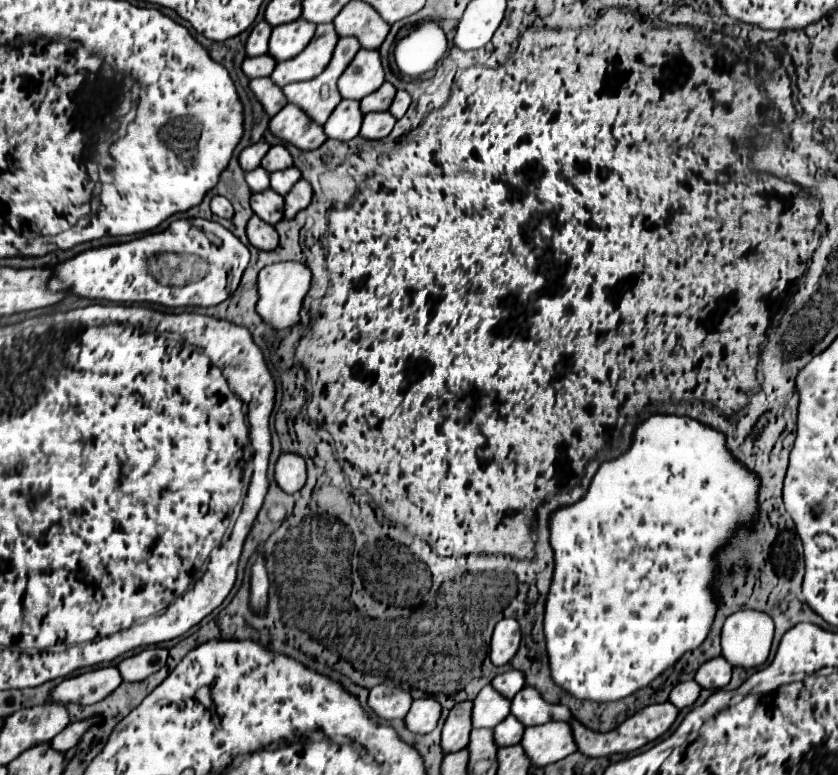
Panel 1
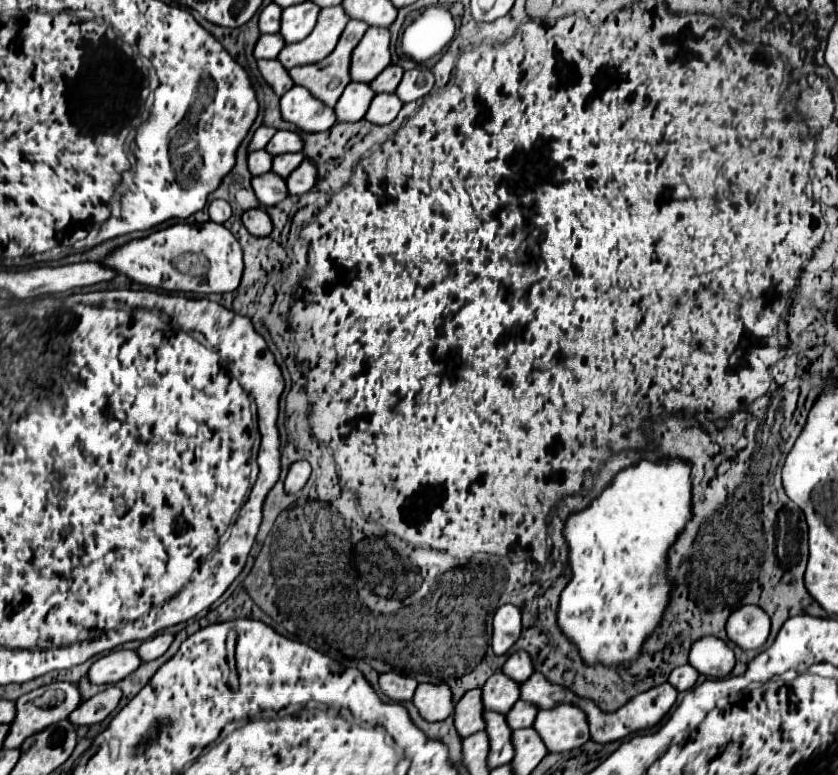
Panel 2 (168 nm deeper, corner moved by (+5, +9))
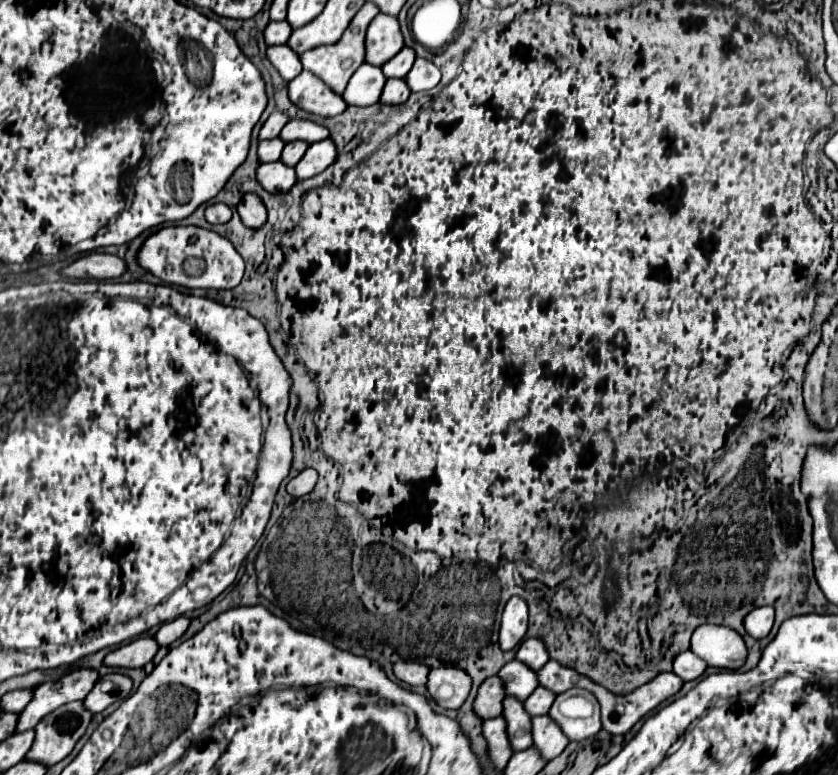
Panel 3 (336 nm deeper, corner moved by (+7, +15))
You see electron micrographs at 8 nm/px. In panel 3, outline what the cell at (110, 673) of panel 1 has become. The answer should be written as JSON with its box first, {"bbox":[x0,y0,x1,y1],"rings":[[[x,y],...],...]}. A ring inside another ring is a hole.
{"bbox":[105,637,159,667],"rings":[[[139,637],[127,645],[117,647],[105,657],[105,665],[109,667],[141,667],[149,663],[159,651],[159,643],[153,637]]]}

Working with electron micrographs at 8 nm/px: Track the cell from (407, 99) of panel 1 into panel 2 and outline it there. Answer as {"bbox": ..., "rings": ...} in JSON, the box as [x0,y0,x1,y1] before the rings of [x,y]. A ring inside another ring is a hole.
{"bbox":[395,69,435,103],"rings":[[[411,69],[411,71],[405,71],[395,93],[399,95],[399,99],[403,103],[417,101],[431,91],[433,83],[435,83],[435,79],[429,69]]]}

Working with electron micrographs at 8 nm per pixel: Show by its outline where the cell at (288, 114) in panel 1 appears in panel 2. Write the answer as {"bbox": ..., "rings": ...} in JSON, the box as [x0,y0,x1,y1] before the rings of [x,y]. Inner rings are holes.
{"bbox":[281,85,337,133],"rings":[[[295,85],[281,97],[281,117],[305,133],[327,131],[337,119],[331,107],[319,103],[307,89]]]}

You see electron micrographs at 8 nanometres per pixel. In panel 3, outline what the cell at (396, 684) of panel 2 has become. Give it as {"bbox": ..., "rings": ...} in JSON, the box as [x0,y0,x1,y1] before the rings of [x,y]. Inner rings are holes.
{"bbox":[393,661,429,687],"rings":[[[397,661],[393,669],[395,669],[395,675],[397,675],[401,681],[405,681],[405,683],[409,683],[409,685],[413,685],[413,687],[427,683],[429,667],[423,665],[423,663],[415,663],[415,661],[409,661],[409,663],[407,663],[407,661]]]}

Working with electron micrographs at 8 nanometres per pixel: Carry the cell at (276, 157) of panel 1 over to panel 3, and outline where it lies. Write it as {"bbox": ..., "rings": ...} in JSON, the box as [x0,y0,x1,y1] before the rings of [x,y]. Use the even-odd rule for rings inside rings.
{"bbox":[279,119,329,141],"rings":[[[291,119],[279,135],[283,141],[323,141],[329,137],[329,129],[311,119]]]}

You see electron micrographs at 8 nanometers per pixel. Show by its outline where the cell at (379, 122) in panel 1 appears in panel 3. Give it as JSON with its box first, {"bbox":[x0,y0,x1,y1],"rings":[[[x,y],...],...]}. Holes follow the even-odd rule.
{"bbox":[381,79,409,105],"rings":[[[387,79],[383,95],[381,95],[381,103],[391,103],[391,105],[399,105],[405,103],[409,97],[409,87],[405,83],[405,79]]]}

